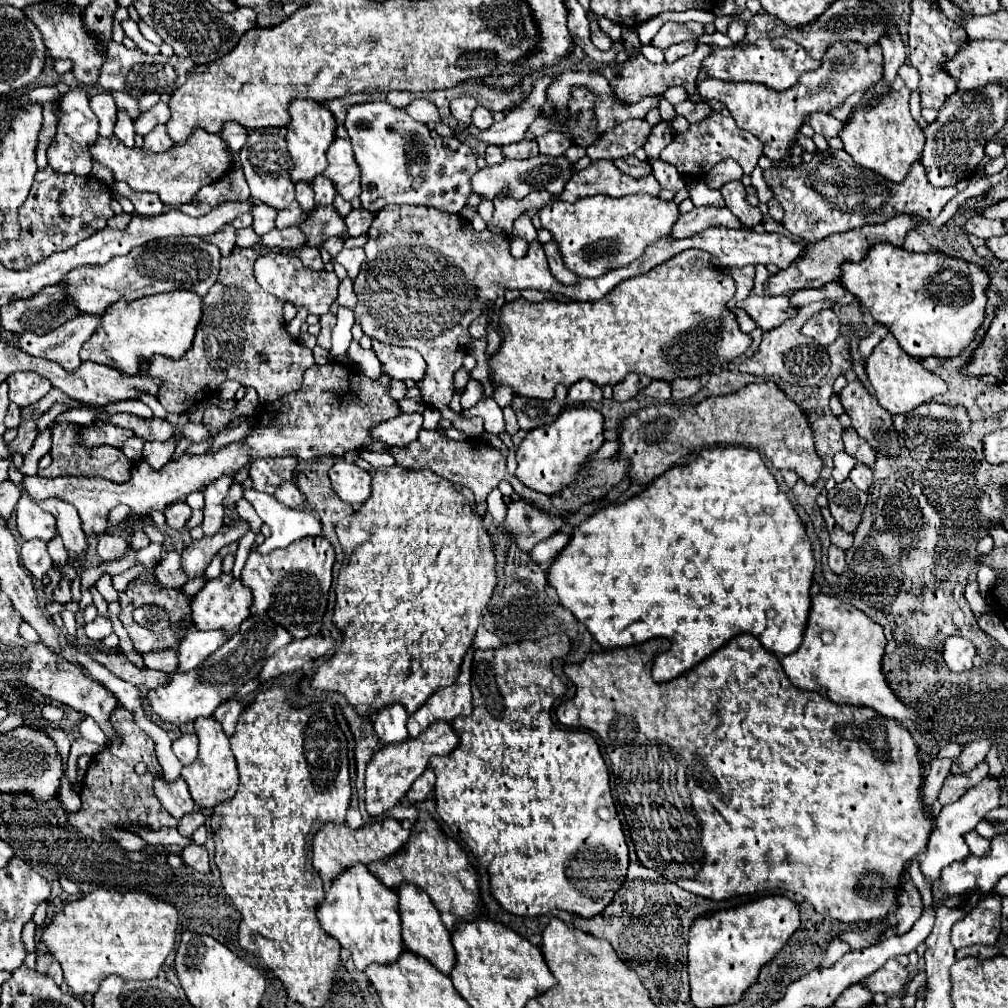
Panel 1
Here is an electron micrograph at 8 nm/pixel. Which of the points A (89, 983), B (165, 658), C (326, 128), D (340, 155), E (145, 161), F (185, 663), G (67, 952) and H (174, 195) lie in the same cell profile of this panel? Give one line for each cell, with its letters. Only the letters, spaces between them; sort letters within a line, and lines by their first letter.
A G
B
C
D
E H
F

